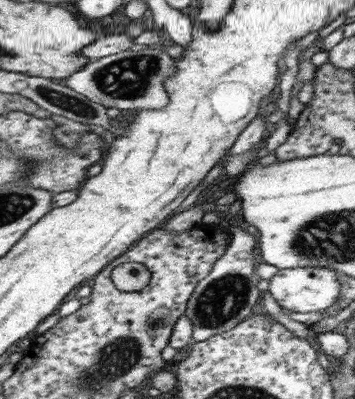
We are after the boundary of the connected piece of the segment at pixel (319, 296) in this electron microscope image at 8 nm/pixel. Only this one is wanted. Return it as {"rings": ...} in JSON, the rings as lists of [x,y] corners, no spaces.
{"rings":[[[295,267],[293,269],[279,269],[269,279],[269,289],[266,291],[271,295],[277,305],[287,313],[309,313],[309,311],[320,312],[327,309],[339,297],[339,282],[334,269],[328,267]]]}

